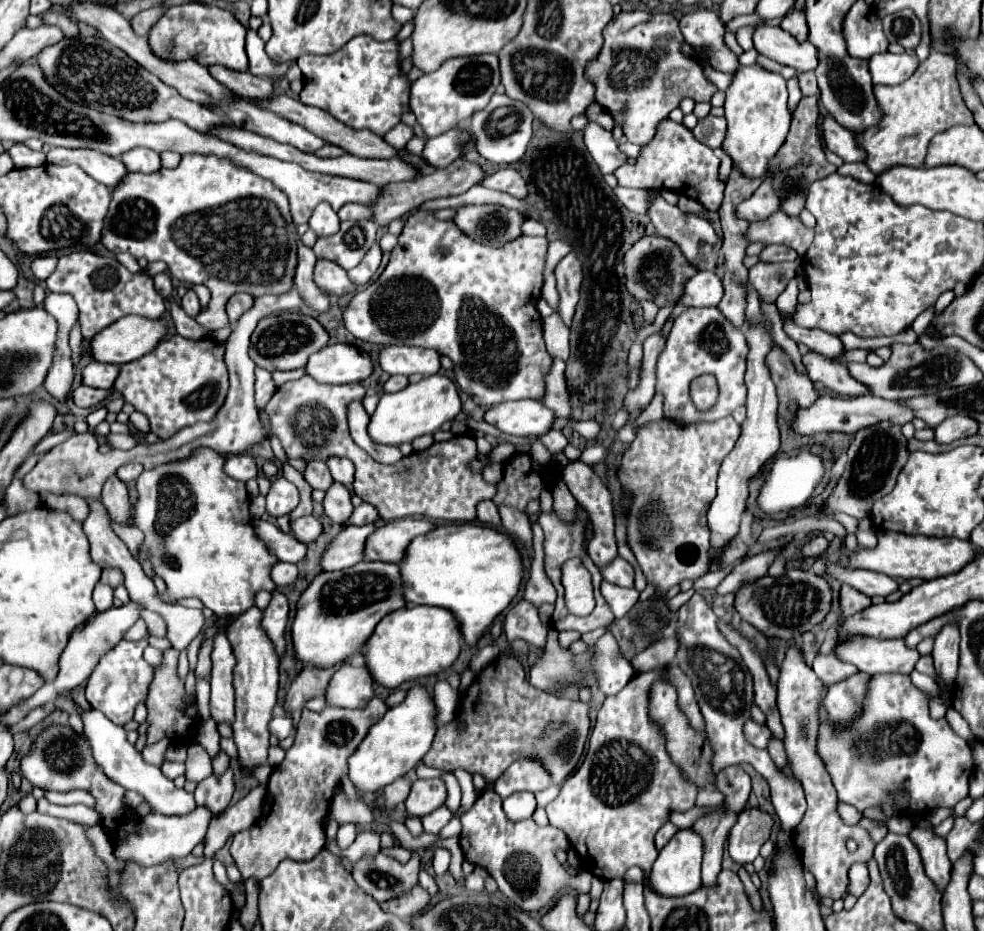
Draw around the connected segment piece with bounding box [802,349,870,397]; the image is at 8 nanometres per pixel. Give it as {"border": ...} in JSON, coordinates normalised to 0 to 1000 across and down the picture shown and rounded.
{"border":[[[823,375],[815,383],[815,390],[817,390],[817,394],[819,394],[819,398],[827,411],[837,414],[852,424],[872,426],[872,424],[884,422],[884,418],[878,411],[870,409],[856,390],[843,388],[841,383],[835,383],[835,379],[831,379],[831,377]]]}

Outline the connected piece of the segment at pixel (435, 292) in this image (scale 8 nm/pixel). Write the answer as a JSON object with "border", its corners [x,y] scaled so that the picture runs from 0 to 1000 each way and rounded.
{"border":[[[423,229],[413,237],[388,295],[364,313],[352,330],[352,353],[364,364],[384,371],[439,368],[425,373],[441,373],[455,381],[461,390],[465,416],[484,433],[494,431],[494,437],[510,431],[549,429],[553,424],[553,403],[561,390],[551,364],[551,340],[545,334],[555,265],[555,255],[530,252],[512,265],[498,267],[476,257],[459,237],[445,237],[439,229]]]}

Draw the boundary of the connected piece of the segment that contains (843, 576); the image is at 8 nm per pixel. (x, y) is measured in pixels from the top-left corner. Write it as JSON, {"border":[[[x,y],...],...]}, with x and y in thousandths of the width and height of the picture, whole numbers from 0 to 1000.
{"border":[[[843,607],[841,609],[841,615],[852,622],[854,626],[860,626],[860,628],[866,628],[868,633],[880,637],[882,641],[888,641],[888,639],[904,639],[909,635],[913,635],[913,626],[902,620],[902,618],[896,618],[896,615],[888,615],[888,613],[878,613],[878,611],[862,611],[862,609],[850,609],[850,607]]]}

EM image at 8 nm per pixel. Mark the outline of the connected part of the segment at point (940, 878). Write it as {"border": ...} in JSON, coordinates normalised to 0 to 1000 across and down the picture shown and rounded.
{"border":[[[929,888],[923,899],[929,903],[929,908],[937,918],[941,940],[953,951],[953,955],[959,955],[965,946],[965,933],[967,933],[967,927],[961,921],[959,899],[951,897],[947,888]]]}

